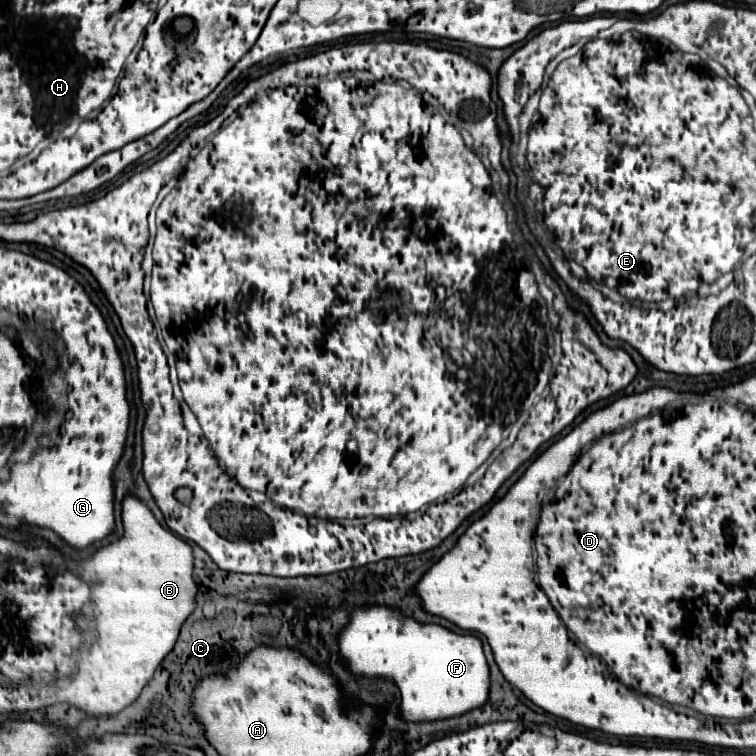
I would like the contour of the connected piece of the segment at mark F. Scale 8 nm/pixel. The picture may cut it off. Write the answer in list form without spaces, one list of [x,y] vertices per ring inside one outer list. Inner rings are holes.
[[[353,609],[351,623],[339,633],[339,653],[357,675],[393,679],[401,691],[401,717],[407,721],[455,717],[487,701],[489,667],[477,637],[457,635],[439,625],[401,621],[391,609]]]

